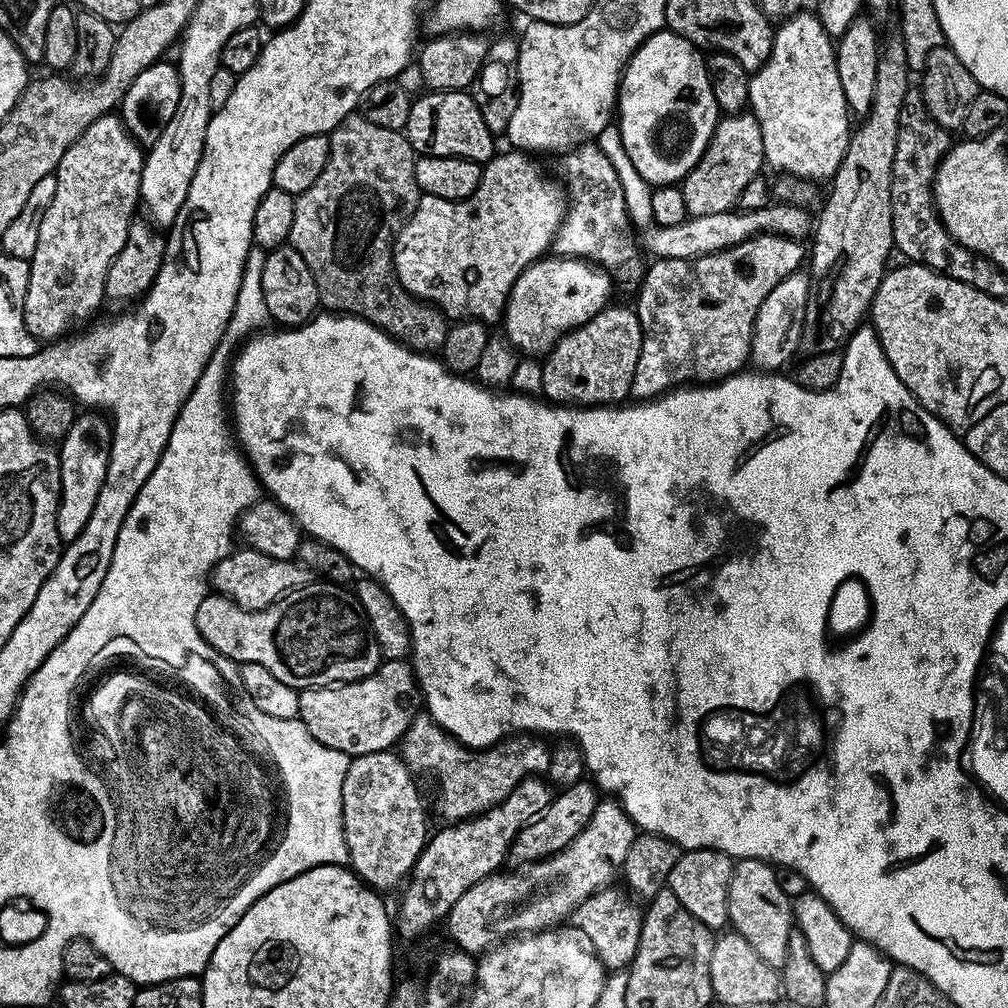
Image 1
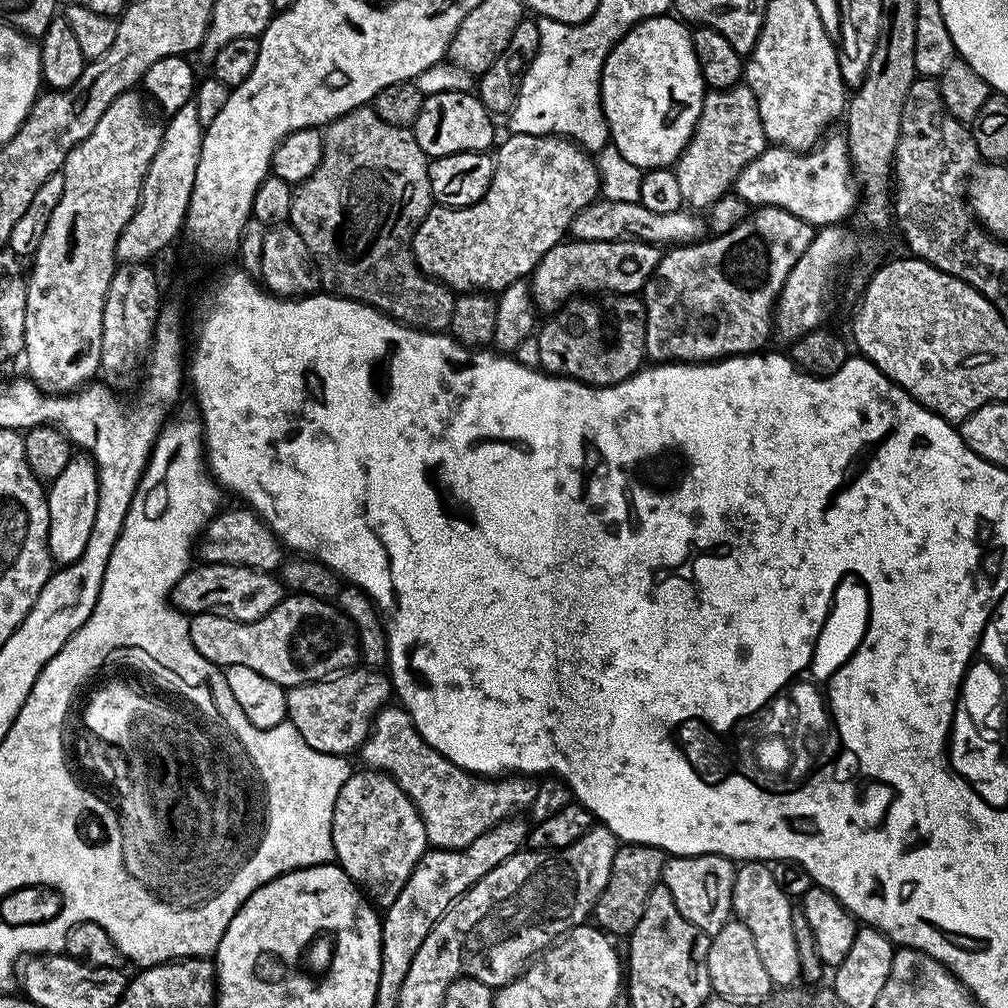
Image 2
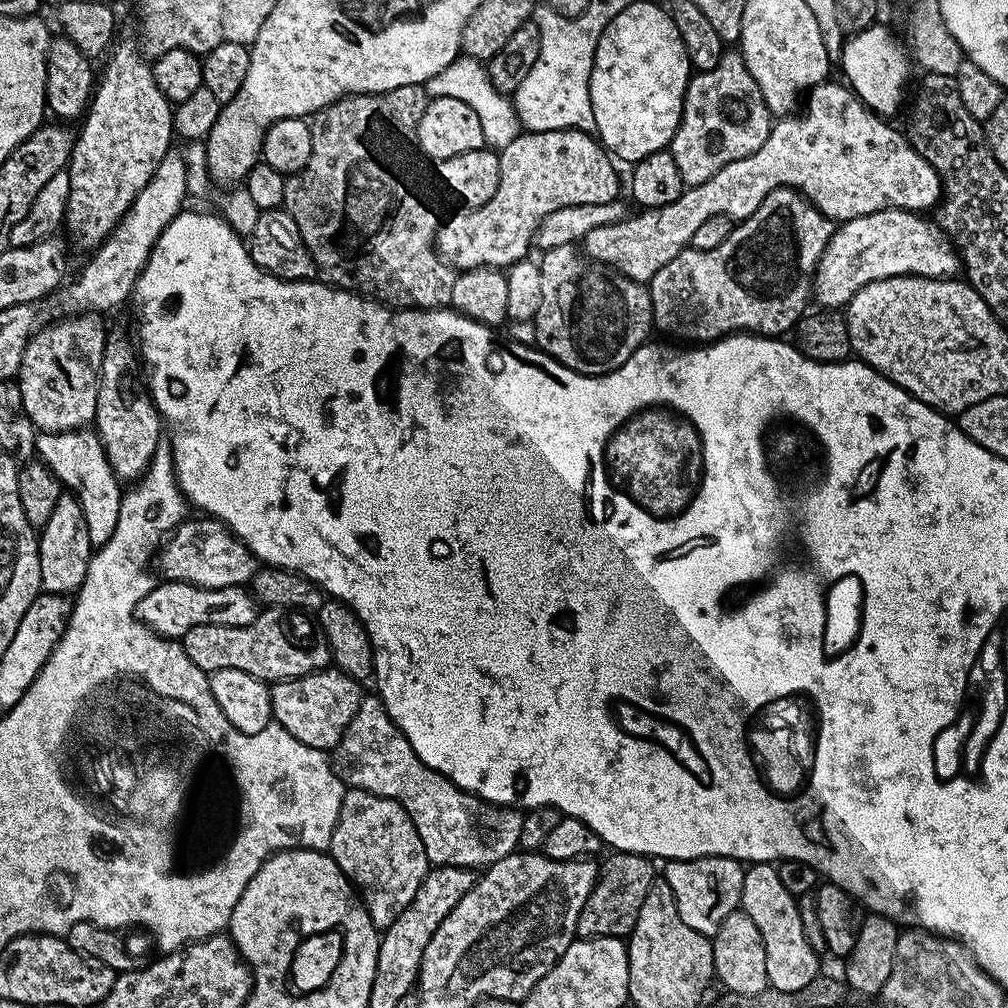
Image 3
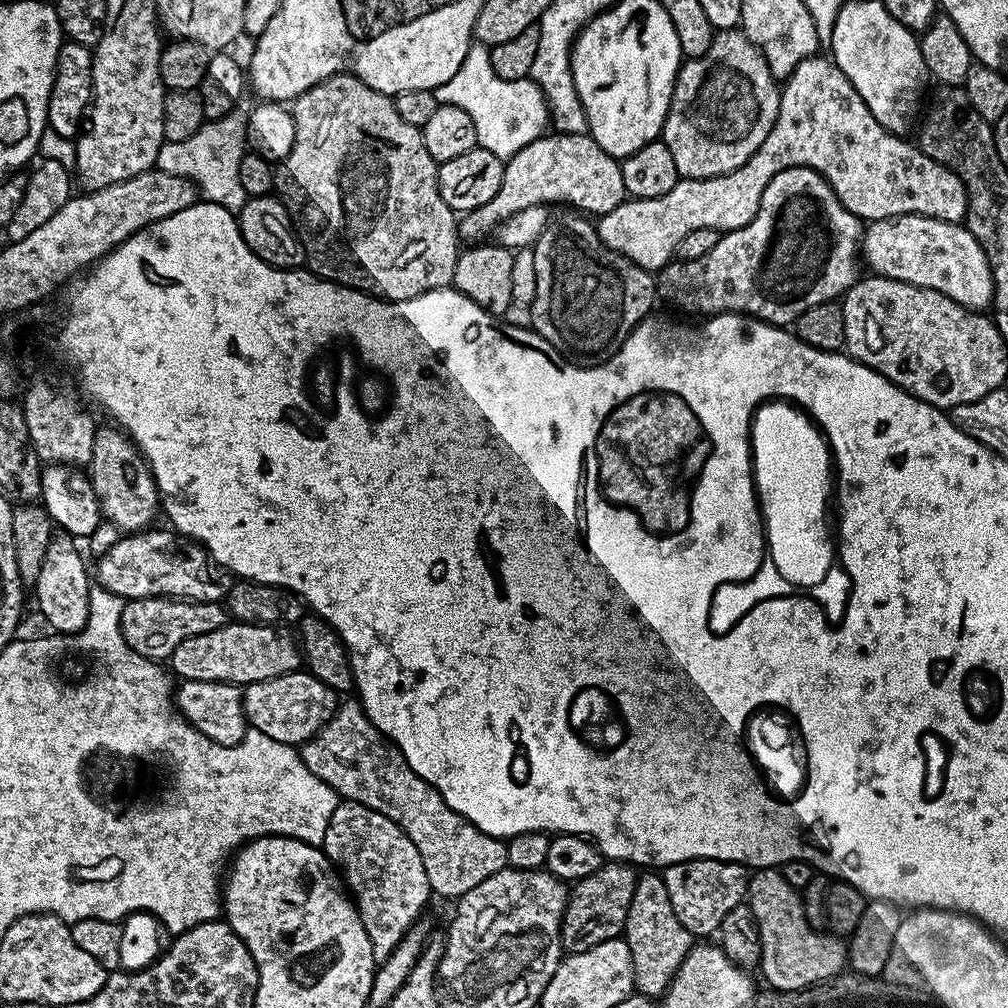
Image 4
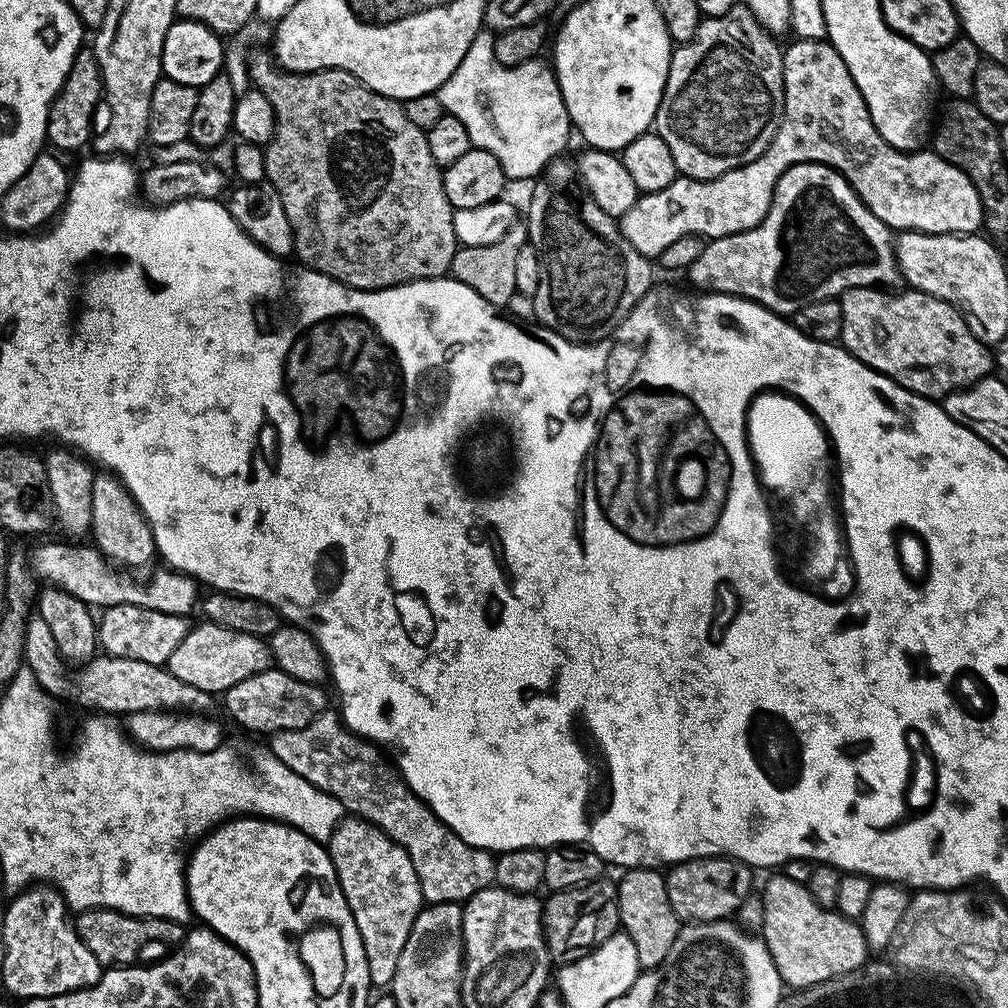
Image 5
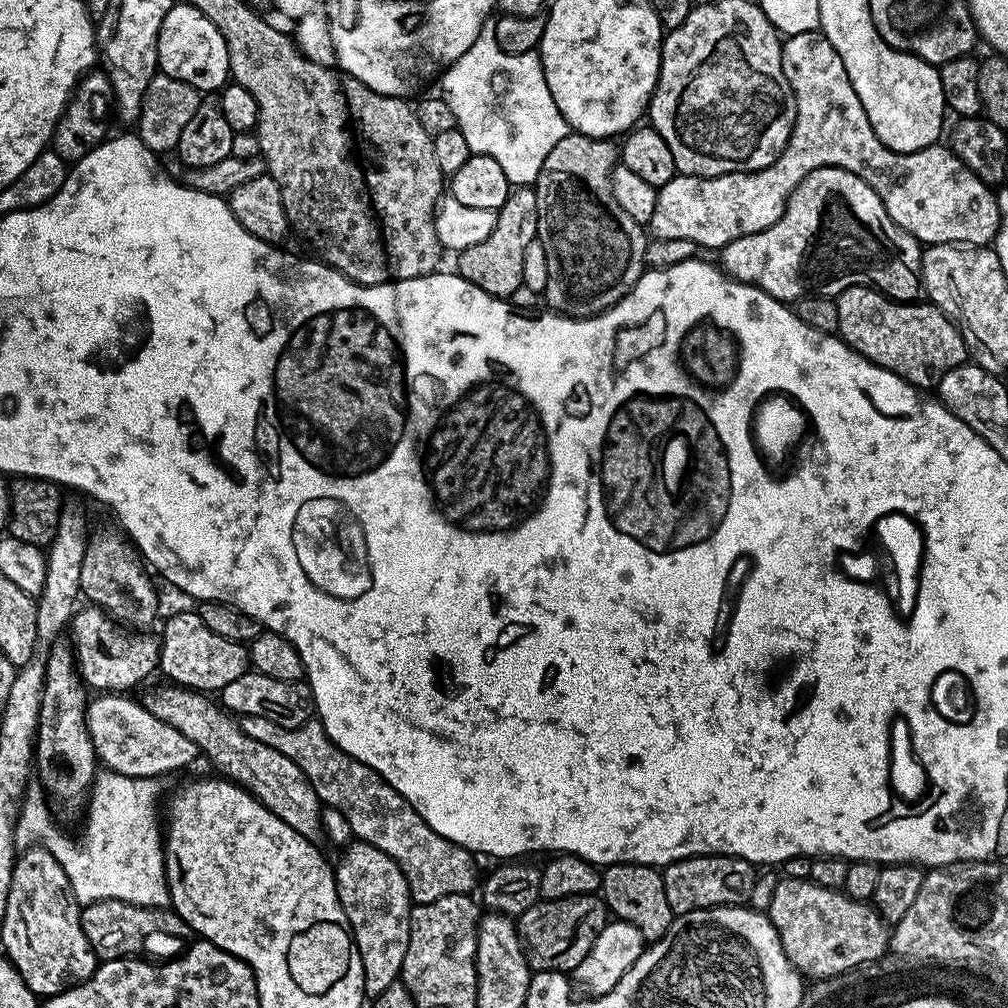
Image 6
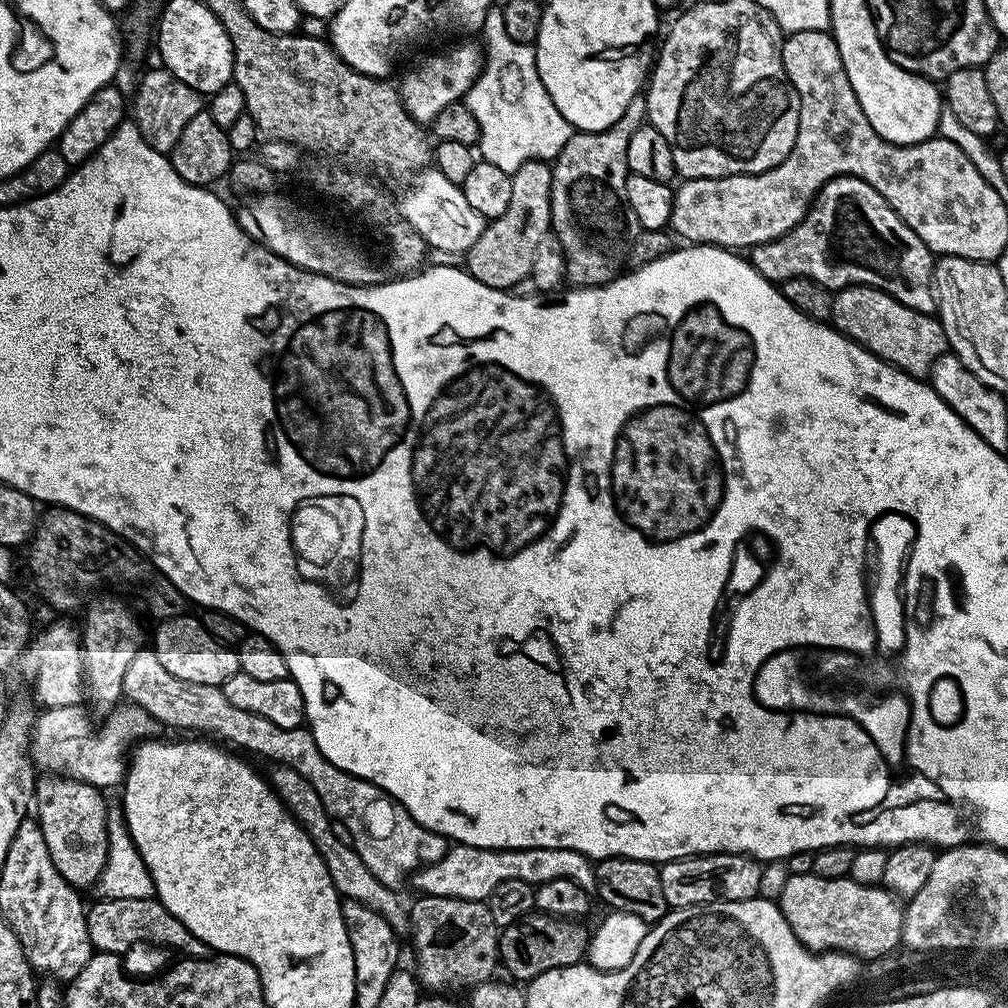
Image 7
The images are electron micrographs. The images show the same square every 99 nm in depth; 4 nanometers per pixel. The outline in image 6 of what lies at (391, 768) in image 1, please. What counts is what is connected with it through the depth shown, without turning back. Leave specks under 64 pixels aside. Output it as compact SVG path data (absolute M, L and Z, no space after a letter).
M365 840L349 843L343 852L340 865L337 863L334 868L336 893L362 958L365 997L374 998L382 994L386 986L400 980L406 946L410 942L414 901L406 874L400 869L400 863L390 858L390 854L378 850L378 846L370 846Z

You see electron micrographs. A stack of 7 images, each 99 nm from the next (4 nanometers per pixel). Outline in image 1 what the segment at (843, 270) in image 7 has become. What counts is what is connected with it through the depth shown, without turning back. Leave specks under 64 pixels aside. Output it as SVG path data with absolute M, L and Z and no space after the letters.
M761 234L721 252L695 256L689 260L653 259L647 265L644 279L635 293L634 311L644 337L642 350L638 354L638 366L634 370L631 395L643 402L681 386L707 386L741 371L750 360L754 322L766 294L770 294L782 278L797 271L803 260L805 263L806 248L800 244L803 243L799 239L790 236Z

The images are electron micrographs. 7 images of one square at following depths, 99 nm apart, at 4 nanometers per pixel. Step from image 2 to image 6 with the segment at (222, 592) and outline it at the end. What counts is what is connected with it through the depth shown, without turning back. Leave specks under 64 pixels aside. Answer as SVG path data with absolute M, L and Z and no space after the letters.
M81 607L73 615L70 643L74 649L80 679L89 689L132 690L128 688L142 683L152 671L157 671L160 662L160 641L155 635L151 636L151 631L133 630L117 622L99 607L85 607Z

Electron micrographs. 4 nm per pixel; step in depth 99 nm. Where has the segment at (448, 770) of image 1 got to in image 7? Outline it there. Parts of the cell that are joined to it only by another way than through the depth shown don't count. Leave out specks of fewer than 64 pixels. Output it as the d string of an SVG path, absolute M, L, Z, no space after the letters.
M144 646L140 649L127 667L123 695L137 708L146 710L146 714L153 716L157 725L189 728L192 731L189 733L207 734L233 749L265 756L272 760L273 765L285 764L302 774L302 778L306 778L306 782L314 786L318 798L322 798L322 806L346 833L362 862L366 862L369 870L387 888L399 889L404 880L403 872L415 873L421 866L438 862L448 853L449 841L438 833L431 832L429 828L422 827L390 794L326 762L307 727L282 730L274 726L274 722L262 718L262 714L238 710L238 706L233 706L226 699L223 687L202 686L198 682L182 682L182 678L174 678L174 674L170 674L170 670L165 670L162 662L158 662L158 654L151 647Z

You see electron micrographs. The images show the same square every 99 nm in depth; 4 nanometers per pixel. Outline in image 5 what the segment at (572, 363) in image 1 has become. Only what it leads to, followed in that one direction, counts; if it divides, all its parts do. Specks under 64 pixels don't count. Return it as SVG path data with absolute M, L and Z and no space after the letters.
M557 158L546 165L538 179L531 185L532 197L528 200L528 243L534 246L540 263L538 290L532 296L535 323L554 330L573 344L590 344L607 340L638 306L648 292L653 291L652 264L649 257L638 254L620 232L617 217L606 214L598 202L589 196L578 179L571 159Z

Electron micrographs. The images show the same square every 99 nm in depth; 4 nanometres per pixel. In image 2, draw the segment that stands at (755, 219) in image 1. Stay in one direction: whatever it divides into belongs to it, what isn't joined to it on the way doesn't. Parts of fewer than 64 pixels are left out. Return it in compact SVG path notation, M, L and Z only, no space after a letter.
M597 198L572 219L570 236L571 239L582 242L641 240L657 246L679 246L694 244L705 239L706 220L703 215L692 210L681 210L674 214L658 214L655 210L646 210L646 206L640 203Z

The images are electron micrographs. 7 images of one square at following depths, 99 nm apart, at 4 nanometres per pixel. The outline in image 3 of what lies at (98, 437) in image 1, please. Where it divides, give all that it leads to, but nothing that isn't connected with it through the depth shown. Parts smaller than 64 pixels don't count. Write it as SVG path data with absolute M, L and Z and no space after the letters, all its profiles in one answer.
M71 494L61 495L60 500L54 506L54 514L50 514L50 522L42 529L38 536L38 562L40 563L40 586L45 593L53 596L68 596L75 593L82 586L86 578L86 570L92 567L94 545L90 542L86 522L82 518L80 503Z

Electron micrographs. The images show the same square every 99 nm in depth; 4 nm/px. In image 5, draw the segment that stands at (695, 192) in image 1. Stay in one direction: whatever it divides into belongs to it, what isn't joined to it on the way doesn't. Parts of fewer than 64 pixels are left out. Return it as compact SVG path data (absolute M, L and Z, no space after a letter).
M733 10L727 16L701 19L694 38L673 47L654 131L670 146L674 166L681 177L713 180L754 162L770 146L784 117L784 57L776 40L777 37L767 32L751 12Z

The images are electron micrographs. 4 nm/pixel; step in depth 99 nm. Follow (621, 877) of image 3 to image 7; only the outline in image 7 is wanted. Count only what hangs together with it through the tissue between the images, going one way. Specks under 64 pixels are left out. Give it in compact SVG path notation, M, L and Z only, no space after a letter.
M533 911L512 925L506 925L499 933L500 958L499 963L509 972L511 979L516 982L527 982L538 974L546 974L551 968L561 968L571 964L579 964L585 959L590 939L589 929L583 928L580 920L566 920L558 916L546 916L542 912Z

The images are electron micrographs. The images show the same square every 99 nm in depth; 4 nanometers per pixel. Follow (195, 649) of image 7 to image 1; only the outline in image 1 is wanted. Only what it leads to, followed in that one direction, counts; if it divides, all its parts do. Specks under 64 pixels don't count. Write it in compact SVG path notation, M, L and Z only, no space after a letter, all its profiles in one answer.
M313 582L302 590L287 592L280 599L262 610L246 610L228 596L206 594L198 606L196 625L198 634L221 657L236 660L237 665L257 664L266 666L274 678L286 682L297 690L305 688L328 688L331 684L345 684L366 678L378 670L382 663L380 647L365 627L364 612L355 595L347 587L327 582Z

